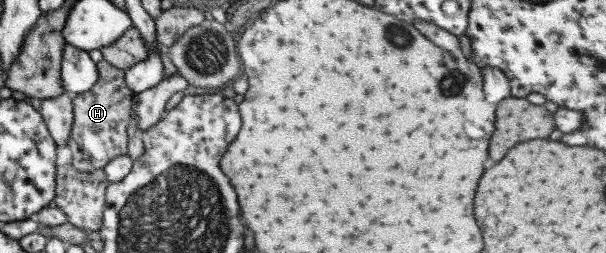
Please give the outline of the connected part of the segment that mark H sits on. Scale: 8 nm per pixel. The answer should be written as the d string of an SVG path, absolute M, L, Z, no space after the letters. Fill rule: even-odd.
M105 60L96 64L97 83L89 91L76 94L72 101L74 123L68 146L73 154L73 167L79 172L92 173L104 168L113 159L127 154L127 128L135 93L127 87L124 70Z

